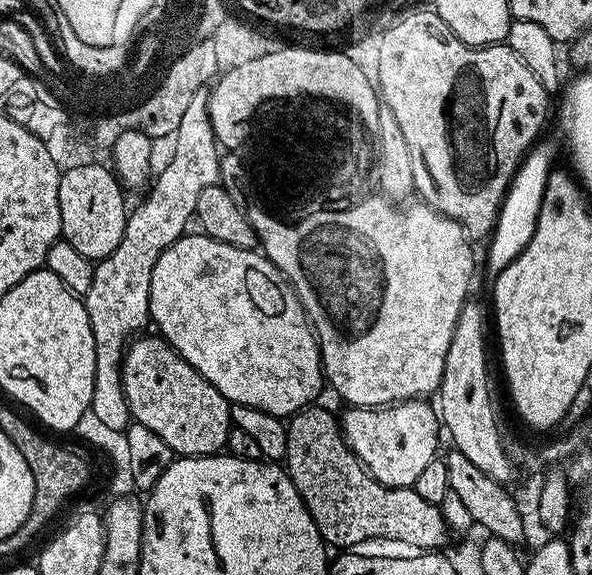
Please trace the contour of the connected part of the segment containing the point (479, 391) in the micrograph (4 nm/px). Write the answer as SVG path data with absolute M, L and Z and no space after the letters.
M474 301L466 302L459 313L455 333L451 337L451 349L447 349L447 361L443 365L443 377L439 388L439 419L453 438L452 446L467 457L467 461L479 465L487 477L503 484L510 482L515 465L503 451L498 431L499 419L493 416L493 399L489 396L489 363L485 360L485 315Z

